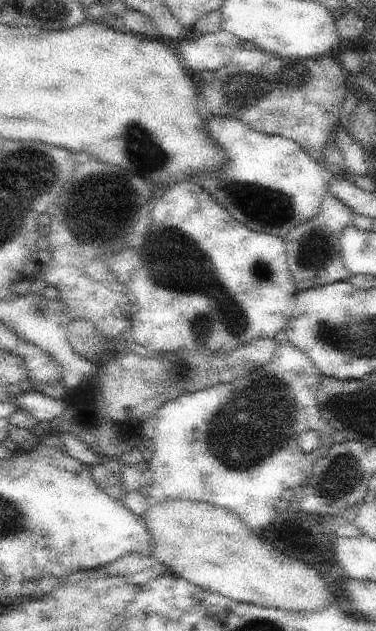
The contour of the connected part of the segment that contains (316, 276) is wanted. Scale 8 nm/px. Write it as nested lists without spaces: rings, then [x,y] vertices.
[[[333,195],[326,196],[321,210],[310,221],[300,224],[286,236],[287,268],[298,293],[338,281],[348,281],[351,273],[346,268],[340,250],[340,236],[346,226],[354,226],[354,213]]]

